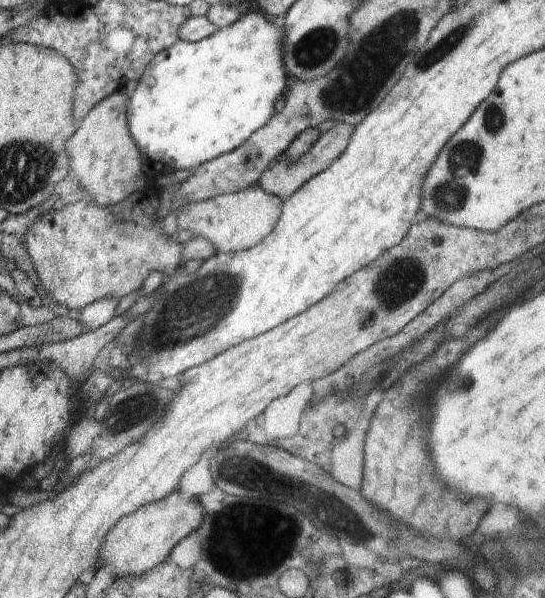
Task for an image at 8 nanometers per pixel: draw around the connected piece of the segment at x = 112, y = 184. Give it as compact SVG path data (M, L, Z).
M121 88L99 101L65 142L70 157L67 176L75 176L80 186L92 195L91 201L102 206L116 204L147 184L140 149L129 131L126 114L129 98L126 89Z

